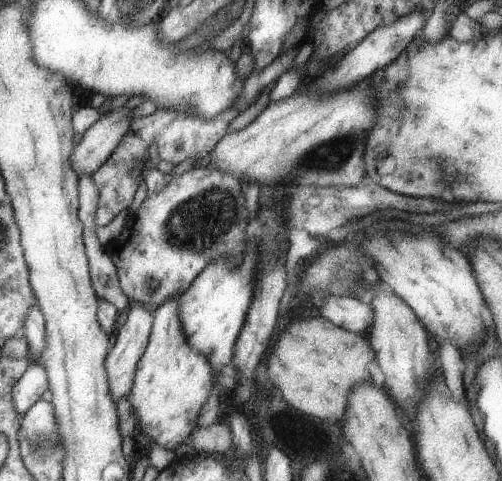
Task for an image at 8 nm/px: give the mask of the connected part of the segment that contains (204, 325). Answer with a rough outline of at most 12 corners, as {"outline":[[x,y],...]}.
{"outline":[[208,263],[175,297],[187,343],[214,370],[198,426],[219,420],[215,372],[231,362],[252,268]]}

